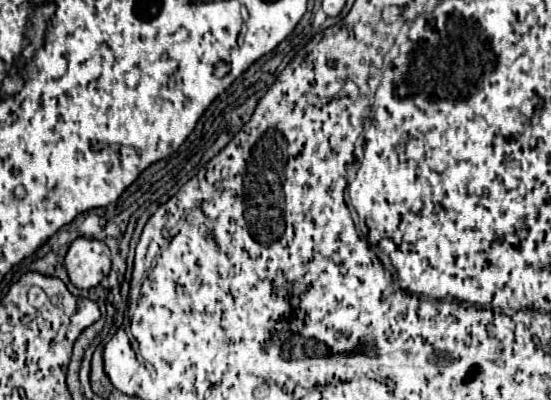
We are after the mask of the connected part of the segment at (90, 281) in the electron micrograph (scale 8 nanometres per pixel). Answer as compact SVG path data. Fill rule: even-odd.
M77 237L65 255L65 269L75 287L91 289L109 275L109 247L103 241Z

